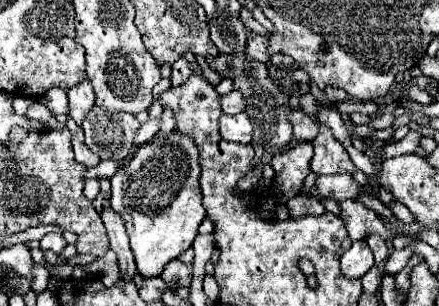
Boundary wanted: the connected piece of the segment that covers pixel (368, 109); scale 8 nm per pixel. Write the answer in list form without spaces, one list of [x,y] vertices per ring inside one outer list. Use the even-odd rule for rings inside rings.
[[[373,101],[341,102],[339,104],[341,114],[360,113],[370,116],[377,110],[378,106]]]

